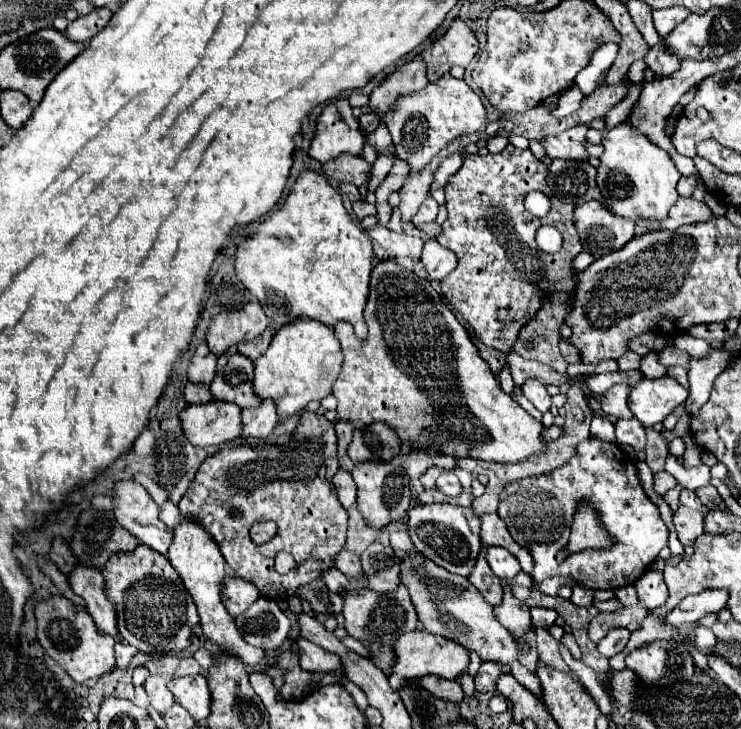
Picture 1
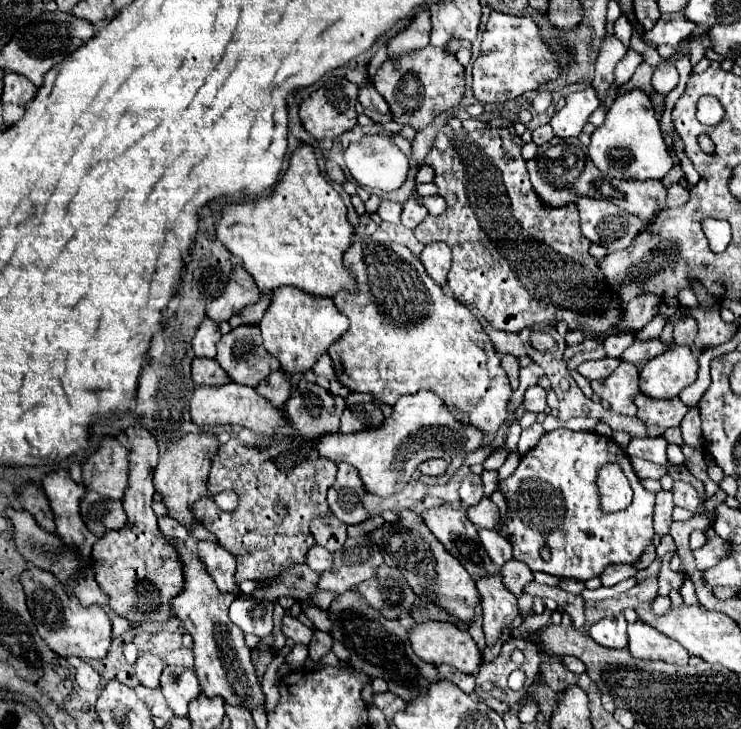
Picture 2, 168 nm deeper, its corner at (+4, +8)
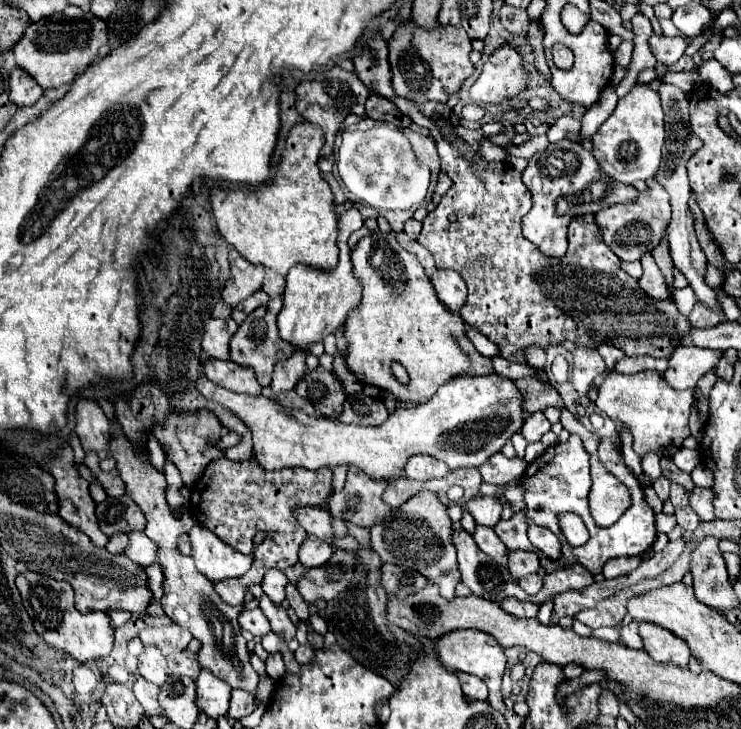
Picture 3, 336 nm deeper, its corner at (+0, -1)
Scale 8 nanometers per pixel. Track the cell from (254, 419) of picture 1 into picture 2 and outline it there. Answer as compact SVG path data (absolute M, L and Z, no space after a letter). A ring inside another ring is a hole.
M282 371L270 373L270 377L266 377L266 379L256 387L258 395L266 397L274 407L280 407L280 405L284 405L284 403L288 401L290 389L292 389L292 385L290 385L288 377L286 377Z

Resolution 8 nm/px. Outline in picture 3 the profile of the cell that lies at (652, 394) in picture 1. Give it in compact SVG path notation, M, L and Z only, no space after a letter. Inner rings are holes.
M680 346L670 358L670 368L664 372L664 378L676 390L692 390L706 372L716 368L718 358L722 358L722 350Z

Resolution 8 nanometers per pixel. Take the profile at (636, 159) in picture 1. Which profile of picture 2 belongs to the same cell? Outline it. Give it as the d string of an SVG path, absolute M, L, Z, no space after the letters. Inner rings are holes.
M630 91L616 97L606 121L592 133L588 153L594 165L612 177L634 177L636 181L664 179L674 161L664 145L660 125L654 117L654 107L646 93Z

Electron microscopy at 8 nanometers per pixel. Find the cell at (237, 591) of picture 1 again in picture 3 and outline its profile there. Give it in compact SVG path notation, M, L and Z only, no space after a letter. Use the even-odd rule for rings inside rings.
M194 524L186 534L192 544L192 558L196 568L212 582L238 578L248 572L252 558L226 546L218 536L206 530L206 526Z

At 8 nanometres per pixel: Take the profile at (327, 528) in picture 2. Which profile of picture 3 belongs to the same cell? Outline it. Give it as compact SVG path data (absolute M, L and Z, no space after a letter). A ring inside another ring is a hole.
M298 506L294 508L294 518L298 518L298 524L316 538L332 544L334 534L330 526L330 512L316 506Z

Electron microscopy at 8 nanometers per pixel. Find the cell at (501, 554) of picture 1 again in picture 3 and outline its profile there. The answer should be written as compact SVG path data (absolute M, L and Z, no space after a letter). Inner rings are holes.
M476 526L476 532L474 532L474 540L476 544L480 546L480 550L484 554L488 554L490 558L494 558L498 564L506 566L506 546L500 542L500 538L494 534L492 528L488 526Z

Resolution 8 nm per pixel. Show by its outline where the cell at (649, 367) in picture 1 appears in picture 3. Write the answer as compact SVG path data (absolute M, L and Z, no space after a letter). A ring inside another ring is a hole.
M666 230L664 234L664 238L662 242L652 252L652 256L660 268L662 274L666 278L666 282L670 288L672 288L672 292L674 292L673 286L673 270L672 270L672 260L669 254L669 242L668 242L668 232Z

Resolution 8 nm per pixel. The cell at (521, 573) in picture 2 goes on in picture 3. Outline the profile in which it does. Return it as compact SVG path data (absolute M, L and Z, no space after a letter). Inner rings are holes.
M508 550L508 570L512 574L512 578L524 578L530 576L534 572L538 572L540 562L538 562L538 554L536 552L528 552L528 550Z

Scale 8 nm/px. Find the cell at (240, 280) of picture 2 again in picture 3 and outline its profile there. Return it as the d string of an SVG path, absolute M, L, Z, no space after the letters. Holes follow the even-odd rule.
M230 250L228 262L230 262L230 280L224 286L222 298L230 306L236 306L238 302L246 300L250 294L254 294L254 290L262 286L264 266L246 262L246 258L238 254L238 250Z

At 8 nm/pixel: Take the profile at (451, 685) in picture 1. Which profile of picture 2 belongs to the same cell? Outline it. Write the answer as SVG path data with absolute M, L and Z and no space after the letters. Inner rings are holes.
M452 671L450 675L446 675L446 679L452 681L454 685L458 685L464 693L470 693L474 689L474 675L460 673L460 671Z

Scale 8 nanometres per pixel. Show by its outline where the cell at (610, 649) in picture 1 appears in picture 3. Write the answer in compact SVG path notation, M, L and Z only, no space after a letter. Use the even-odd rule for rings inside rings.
M630 622L628 626L622 626L622 628L618 628L620 630L620 640L626 644L626 646L630 646L630 648L642 648L642 638L640 638L640 634L638 634L638 626L640 626L640 622Z

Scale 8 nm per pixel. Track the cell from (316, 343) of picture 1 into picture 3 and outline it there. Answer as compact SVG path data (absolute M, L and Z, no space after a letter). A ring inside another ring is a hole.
M350 208L338 216L338 266L334 270L310 270L310 266L292 266L286 274L284 308L278 314L278 332L284 340L292 342L296 350L306 350L312 342L322 342L338 326L342 326L348 314L358 306L362 284L352 270L348 236L364 226L364 218L358 208Z

